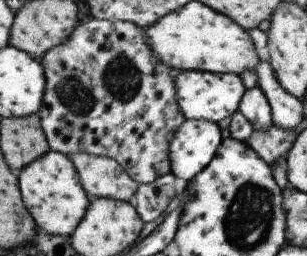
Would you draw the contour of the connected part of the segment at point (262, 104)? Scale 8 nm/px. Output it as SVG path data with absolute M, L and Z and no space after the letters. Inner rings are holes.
M258 86L244 90L237 110L250 122L254 130L263 130L272 124L269 103Z

